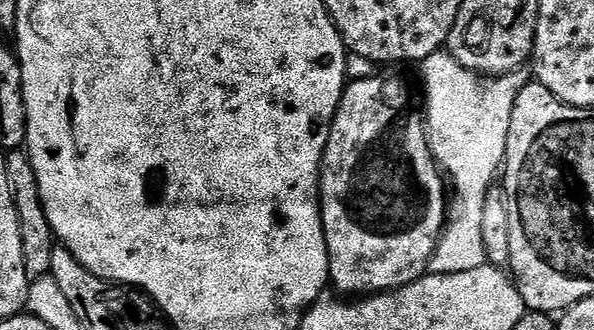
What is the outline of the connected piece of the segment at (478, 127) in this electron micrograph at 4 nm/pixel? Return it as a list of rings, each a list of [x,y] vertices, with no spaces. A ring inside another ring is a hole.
[[[439,50],[427,60],[421,61],[422,76],[426,79],[426,108],[424,107],[424,123],[426,125],[426,139],[430,142],[430,149],[434,161],[448,177],[452,185],[452,203],[448,208],[446,227],[442,229],[442,236],[434,247],[428,265],[433,275],[464,274],[464,270],[476,270],[487,263],[484,250],[484,202],[492,185],[494,175],[499,175],[506,159],[506,143],[508,142],[508,126],[512,118],[512,106],[516,102],[516,94],[528,83],[525,71],[509,72],[506,76],[487,78],[476,72],[470,72],[456,62],[449,51]]]

